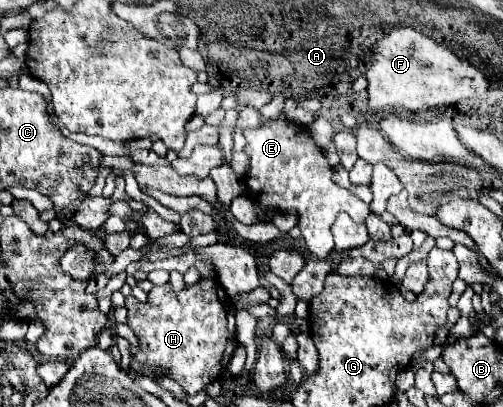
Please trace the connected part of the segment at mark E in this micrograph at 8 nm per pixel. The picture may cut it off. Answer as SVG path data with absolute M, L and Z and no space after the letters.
M274 93L272 101L258 109L262 117L260 127L244 131L244 137L248 141L244 151L250 157L246 187L252 199L264 209L296 211L298 227L302 231L308 251L320 259L326 259L334 249L332 223L336 221L336 215L344 211L356 223L364 223L370 215L370 209L352 191L342 189L332 181L332 167L328 165L322 149L316 145L310 131L294 125L288 119L280 119L284 111L284 101L284 93Z

